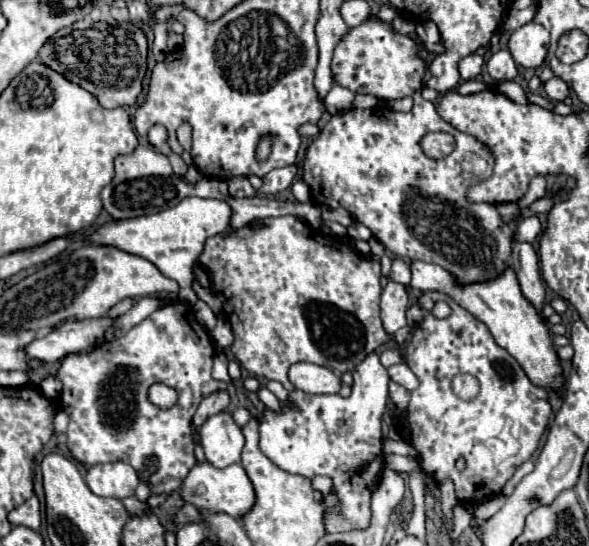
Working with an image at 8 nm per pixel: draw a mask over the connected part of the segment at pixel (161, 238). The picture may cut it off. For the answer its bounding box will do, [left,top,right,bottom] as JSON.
[91,197,233,305]

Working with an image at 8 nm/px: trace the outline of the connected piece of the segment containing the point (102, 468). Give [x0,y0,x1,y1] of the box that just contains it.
[85,461,139,499]

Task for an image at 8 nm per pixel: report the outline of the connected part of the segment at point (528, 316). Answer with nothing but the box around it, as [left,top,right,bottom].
[411,261,561,389]

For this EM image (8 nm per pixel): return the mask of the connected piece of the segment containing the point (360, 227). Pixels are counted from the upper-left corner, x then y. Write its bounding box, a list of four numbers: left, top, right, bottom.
[347,221,373,241]

